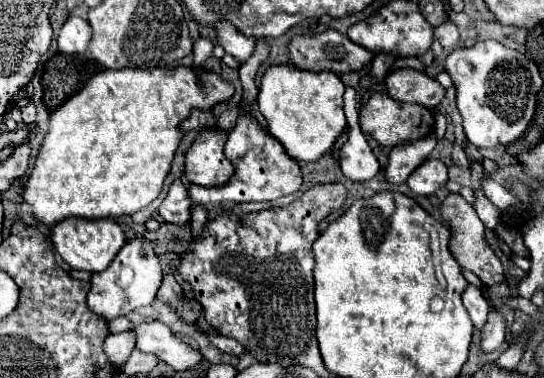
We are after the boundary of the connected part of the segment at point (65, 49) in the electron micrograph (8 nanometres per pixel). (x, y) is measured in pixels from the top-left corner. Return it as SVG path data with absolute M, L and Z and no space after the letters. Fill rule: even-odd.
M70 16L58 34L58 48L62 54L84 54L92 38L92 28L84 18Z

